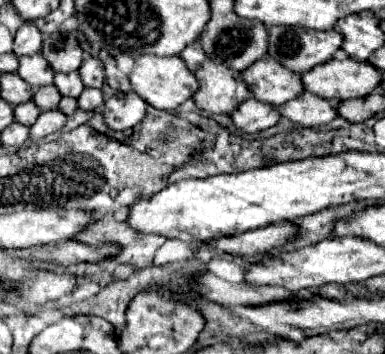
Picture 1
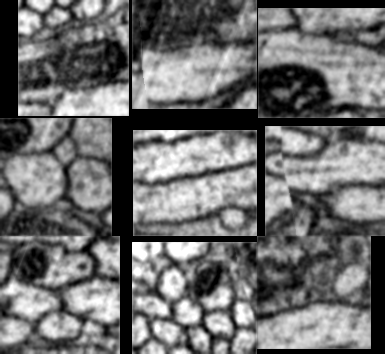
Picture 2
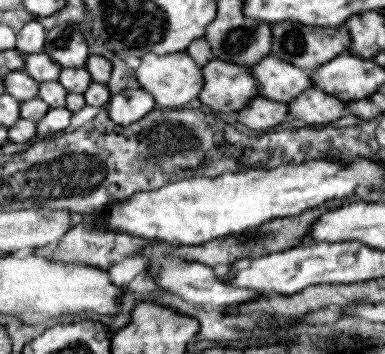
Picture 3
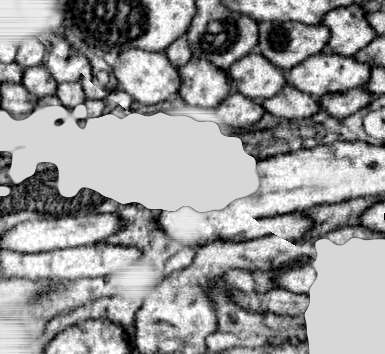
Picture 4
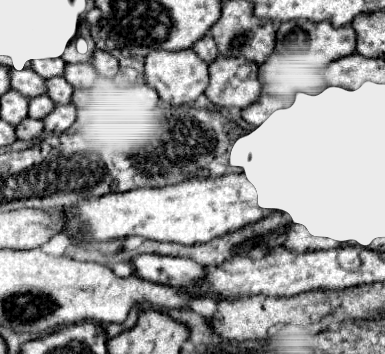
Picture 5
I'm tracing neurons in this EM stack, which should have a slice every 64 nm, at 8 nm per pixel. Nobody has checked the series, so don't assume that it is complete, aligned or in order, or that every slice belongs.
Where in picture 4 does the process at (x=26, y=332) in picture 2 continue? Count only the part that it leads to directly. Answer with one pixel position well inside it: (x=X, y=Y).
(x=235, y=111)

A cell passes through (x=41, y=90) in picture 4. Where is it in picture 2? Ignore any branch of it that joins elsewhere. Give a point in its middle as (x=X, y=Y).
(x=188, y=313)

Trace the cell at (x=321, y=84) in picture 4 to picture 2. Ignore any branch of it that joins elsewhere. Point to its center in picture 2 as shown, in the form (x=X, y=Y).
(x=109, y=302)

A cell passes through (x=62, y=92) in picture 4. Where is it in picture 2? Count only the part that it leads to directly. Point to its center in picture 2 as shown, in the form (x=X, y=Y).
(x=220, y=323)

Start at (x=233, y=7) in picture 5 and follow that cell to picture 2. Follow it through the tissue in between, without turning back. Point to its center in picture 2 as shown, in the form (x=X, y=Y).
(x=97, y=134)

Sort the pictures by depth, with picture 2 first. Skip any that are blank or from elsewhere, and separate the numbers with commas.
2, 5, 3, 1, 4

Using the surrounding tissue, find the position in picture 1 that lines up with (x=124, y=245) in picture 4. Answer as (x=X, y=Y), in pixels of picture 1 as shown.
(x=116, y=238)

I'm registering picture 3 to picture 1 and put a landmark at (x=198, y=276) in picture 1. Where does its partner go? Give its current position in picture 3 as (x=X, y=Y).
(x=198, y=276)

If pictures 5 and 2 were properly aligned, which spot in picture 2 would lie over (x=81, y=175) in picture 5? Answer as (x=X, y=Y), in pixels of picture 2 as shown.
(x=101, y=66)

